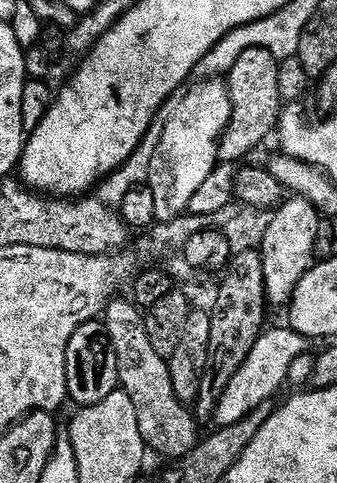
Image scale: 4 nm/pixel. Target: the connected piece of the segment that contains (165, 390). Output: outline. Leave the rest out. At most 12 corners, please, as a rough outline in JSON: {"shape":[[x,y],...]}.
{"shape":[[134,301],[107,303],[119,384],[146,449],[184,458],[200,423],[177,400]]}

